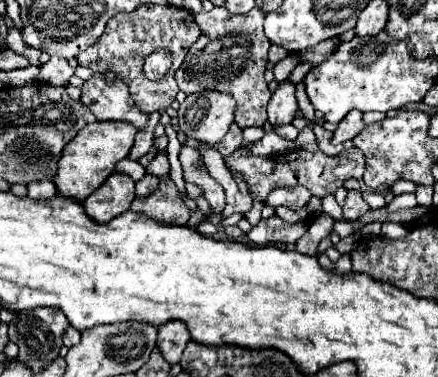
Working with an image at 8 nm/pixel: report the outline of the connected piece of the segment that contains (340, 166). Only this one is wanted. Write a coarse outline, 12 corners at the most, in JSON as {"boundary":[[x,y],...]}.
{"boundary":[[294,149],[272,157],[234,151],[242,173],[260,201],[276,187],[334,195],[350,177],[362,179],[364,155],[336,157]]}

